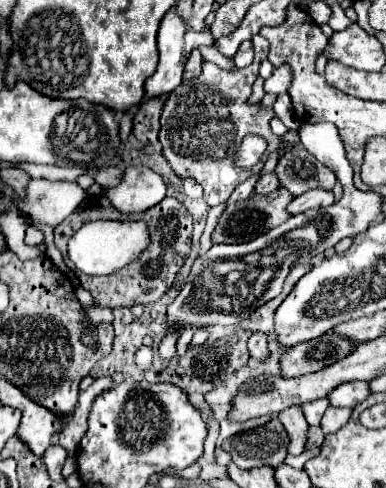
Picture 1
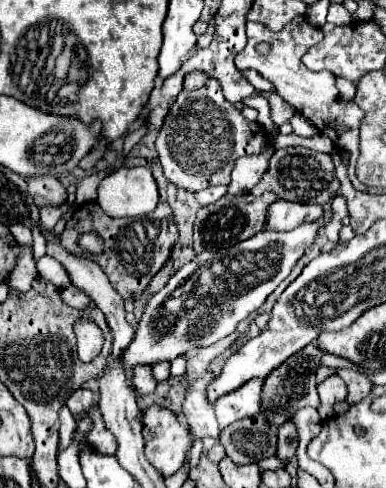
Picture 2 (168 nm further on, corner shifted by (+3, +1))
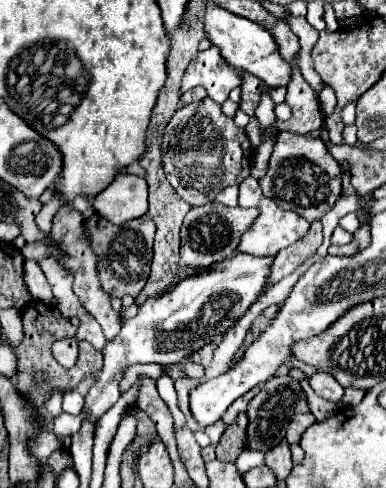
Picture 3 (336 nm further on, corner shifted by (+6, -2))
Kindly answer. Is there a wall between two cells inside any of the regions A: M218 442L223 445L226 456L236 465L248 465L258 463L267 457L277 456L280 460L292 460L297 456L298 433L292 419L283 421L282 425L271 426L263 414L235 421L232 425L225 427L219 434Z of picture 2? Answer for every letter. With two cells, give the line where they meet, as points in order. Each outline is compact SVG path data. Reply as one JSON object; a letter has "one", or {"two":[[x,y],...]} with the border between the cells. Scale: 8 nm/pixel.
{"A":{"two":[[277,427],[277,441],[277,455]]}}

